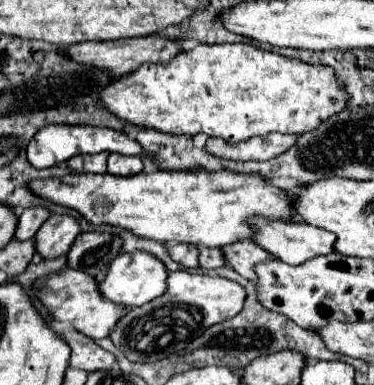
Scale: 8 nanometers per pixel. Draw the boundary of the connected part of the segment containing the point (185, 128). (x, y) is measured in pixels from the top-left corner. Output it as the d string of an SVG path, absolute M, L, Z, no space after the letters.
M246 43L198 45L190 51L178 53L164 65L144 63L134 73L106 85L98 99L106 111L132 125L188 137L206 133L208 137L222 137L228 145L236 145L250 137L264 137L264 133L272 131L300 135L308 129L316 129L320 121L332 117L346 105L344 89L338 85L332 69L324 69L322 65L306 65L302 61L262 51Z

